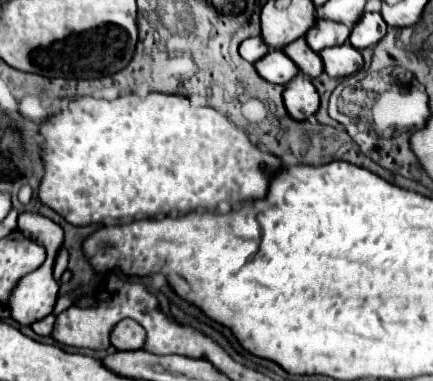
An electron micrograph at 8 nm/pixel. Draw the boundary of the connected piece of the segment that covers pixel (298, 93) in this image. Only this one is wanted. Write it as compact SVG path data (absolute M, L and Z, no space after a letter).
M295 78L285 88L283 100L285 100L285 108L287 108L289 116L297 122L307 120L319 108L319 94L317 94L315 86L305 78Z

